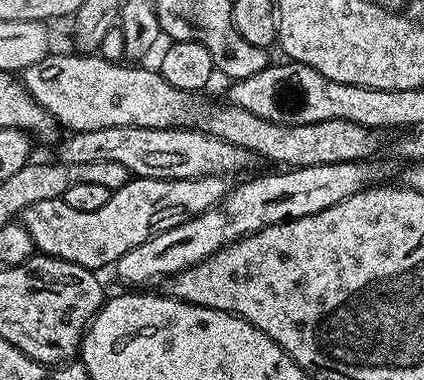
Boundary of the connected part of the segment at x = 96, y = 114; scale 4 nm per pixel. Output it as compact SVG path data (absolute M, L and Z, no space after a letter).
M50 53L43 57L43 61L39 61L35 65L31 65L23 73L23 82L27 93L39 105L51 113L51 117L57 119L58 124L62 128L68 129L70 132L86 131L87 129L103 129L111 125L139 125L143 129L167 129L168 127L193 127L197 131L202 131L208 135L219 137L223 141L231 141L231 145L239 145L239 149L247 149L251 153L257 155L258 160L265 161L270 159L271 162L277 163L273 165L280 165L282 168L288 169L290 167L306 167L307 165L331 165L332 163L342 163L343 161L359 161L360 159L367 159L378 154L376 134L371 133L370 128L363 125L355 125L355 121L315 121L315 125L279 125L271 121L263 121L263 117L255 117L255 113L247 113L247 109L242 107L235 107L232 104L225 103L223 107L212 107L207 100L201 99L202 97L196 91L184 91L183 89L175 89L175 85L171 85L171 81L167 81L161 76L160 70L149 67L141 67L145 65L126 65L124 62L118 61L112 63L103 58L99 53L76 53L77 55L56 55Z

